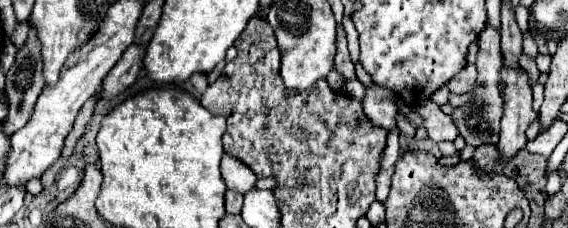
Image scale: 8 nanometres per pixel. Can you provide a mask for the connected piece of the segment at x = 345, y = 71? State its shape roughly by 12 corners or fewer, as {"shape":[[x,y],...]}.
{"shape":[[338,26],[338,74],[348,82],[356,78],[354,64],[348,56],[346,34]]}

